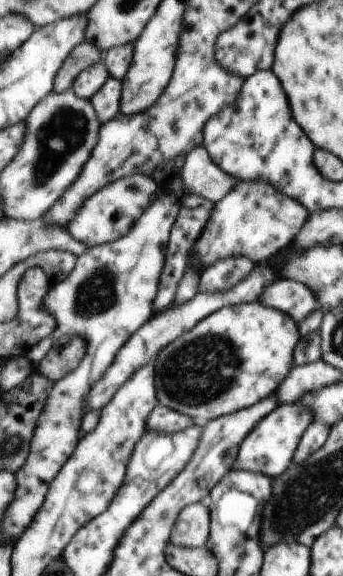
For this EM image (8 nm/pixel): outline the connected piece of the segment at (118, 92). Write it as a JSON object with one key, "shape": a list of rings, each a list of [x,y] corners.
{"shape":[[[110,77],[104,86],[94,95],[90,101],[99,115],[100,123],[111,122],[122,110],[123,81]]]}

